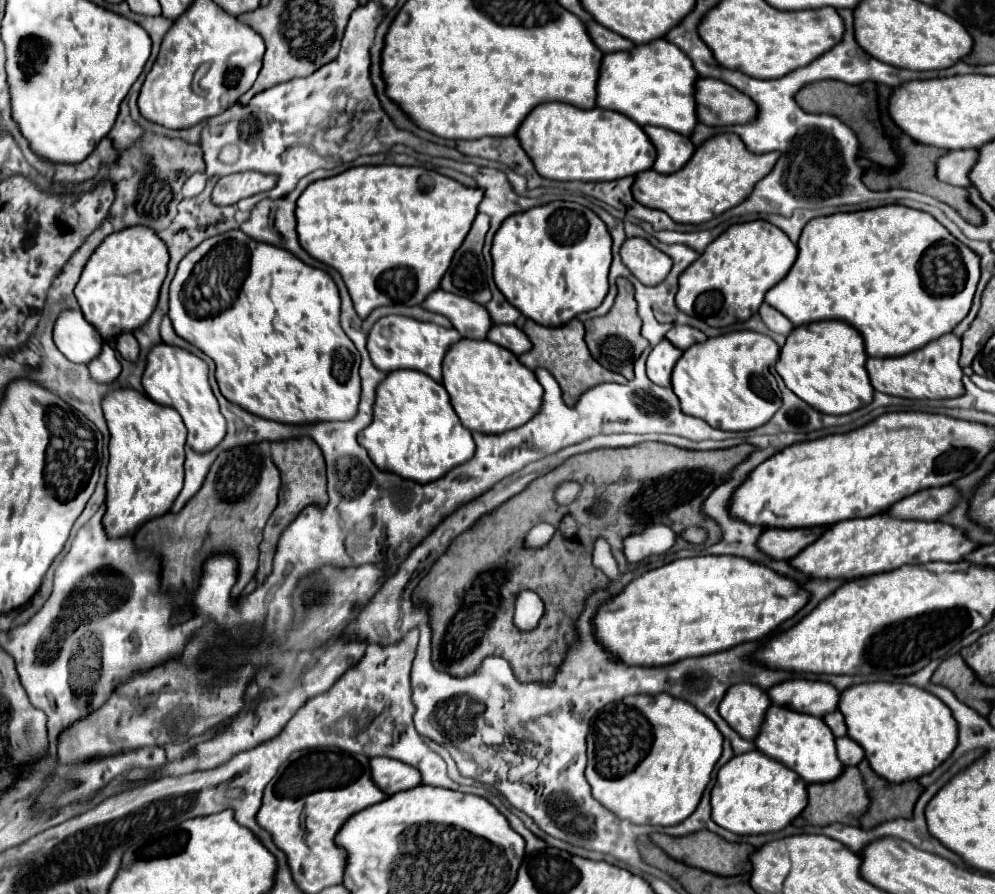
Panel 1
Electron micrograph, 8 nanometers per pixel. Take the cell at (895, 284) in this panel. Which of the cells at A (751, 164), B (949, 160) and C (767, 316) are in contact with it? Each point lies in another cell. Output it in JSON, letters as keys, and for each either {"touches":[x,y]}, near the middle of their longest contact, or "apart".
{"A":"apart","B":"apart","C":{"touches":[780,312]}}

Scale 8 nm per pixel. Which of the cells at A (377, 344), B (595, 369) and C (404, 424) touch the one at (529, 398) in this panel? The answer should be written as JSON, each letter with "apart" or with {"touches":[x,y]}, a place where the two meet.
{"A":{"touches":[446,355]},"B":{"touches":[525,365]},"C":{"touches":[454,409]}}

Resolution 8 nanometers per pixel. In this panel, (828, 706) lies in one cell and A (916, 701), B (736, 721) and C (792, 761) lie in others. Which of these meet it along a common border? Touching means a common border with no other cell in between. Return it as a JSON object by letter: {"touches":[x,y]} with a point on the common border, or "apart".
{"A":{"touches":[838,701]},"B":{"touches":[768,697]},"C":{"touches":[797,711]}}

